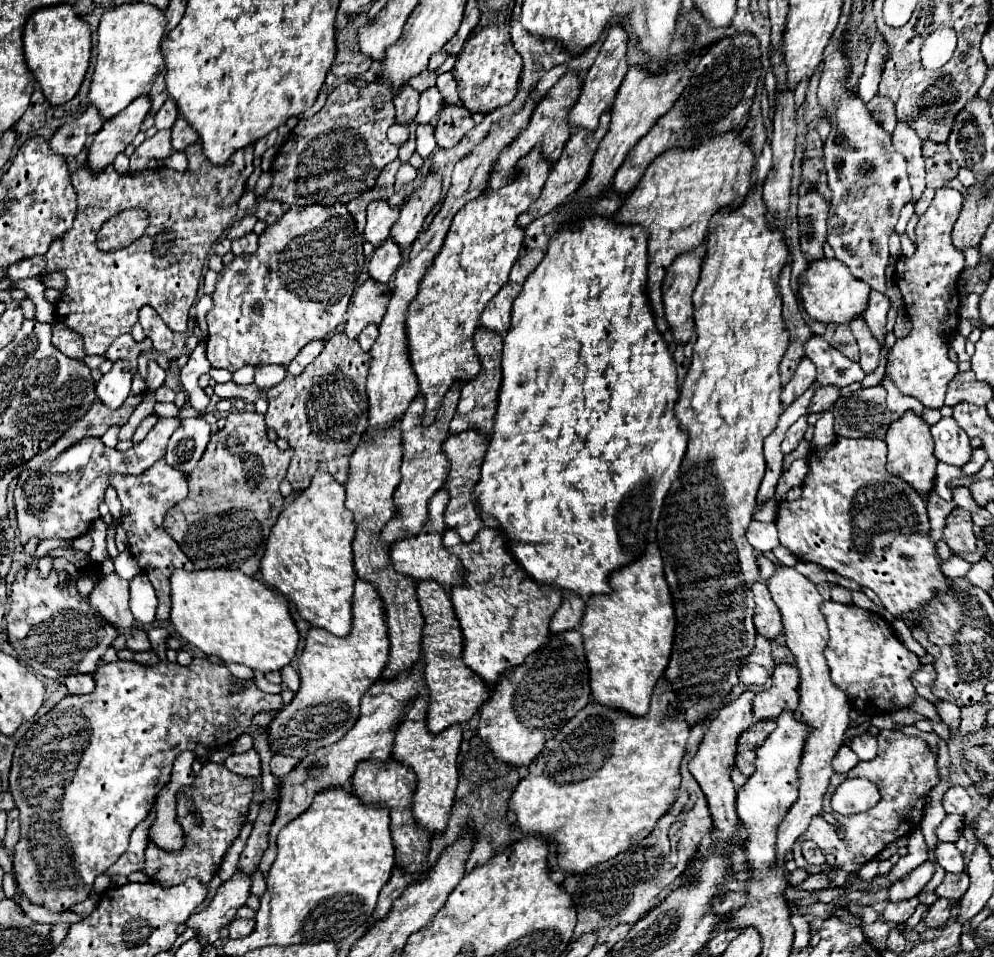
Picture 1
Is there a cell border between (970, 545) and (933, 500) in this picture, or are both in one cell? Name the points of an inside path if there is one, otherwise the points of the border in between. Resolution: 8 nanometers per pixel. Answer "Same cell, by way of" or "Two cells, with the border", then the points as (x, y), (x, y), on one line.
Two cells, with the border (943, 540), (943, 530), (946, 526), (946, 517), (948, 517), (948, 515), (955, 509)

